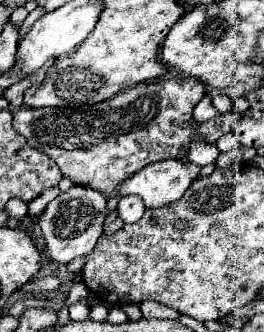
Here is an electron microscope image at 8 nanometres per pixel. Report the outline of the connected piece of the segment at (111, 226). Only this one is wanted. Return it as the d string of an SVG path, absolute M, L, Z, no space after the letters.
M115 209L110 213L104 222L103 234L114 234L117 230L120 230L124 226L124 222L118 215L117 210Z

